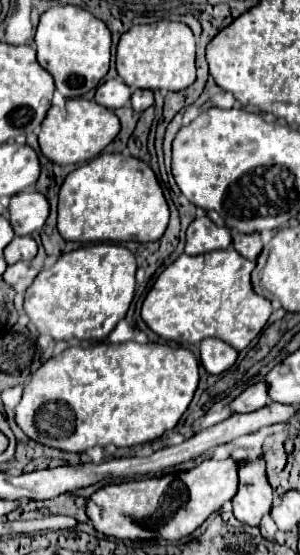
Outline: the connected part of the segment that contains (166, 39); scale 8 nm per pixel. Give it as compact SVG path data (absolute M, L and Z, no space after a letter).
M159 21L131 27L117 47L117 73L132 88L181 91L195 81L195 35L185 23Z

